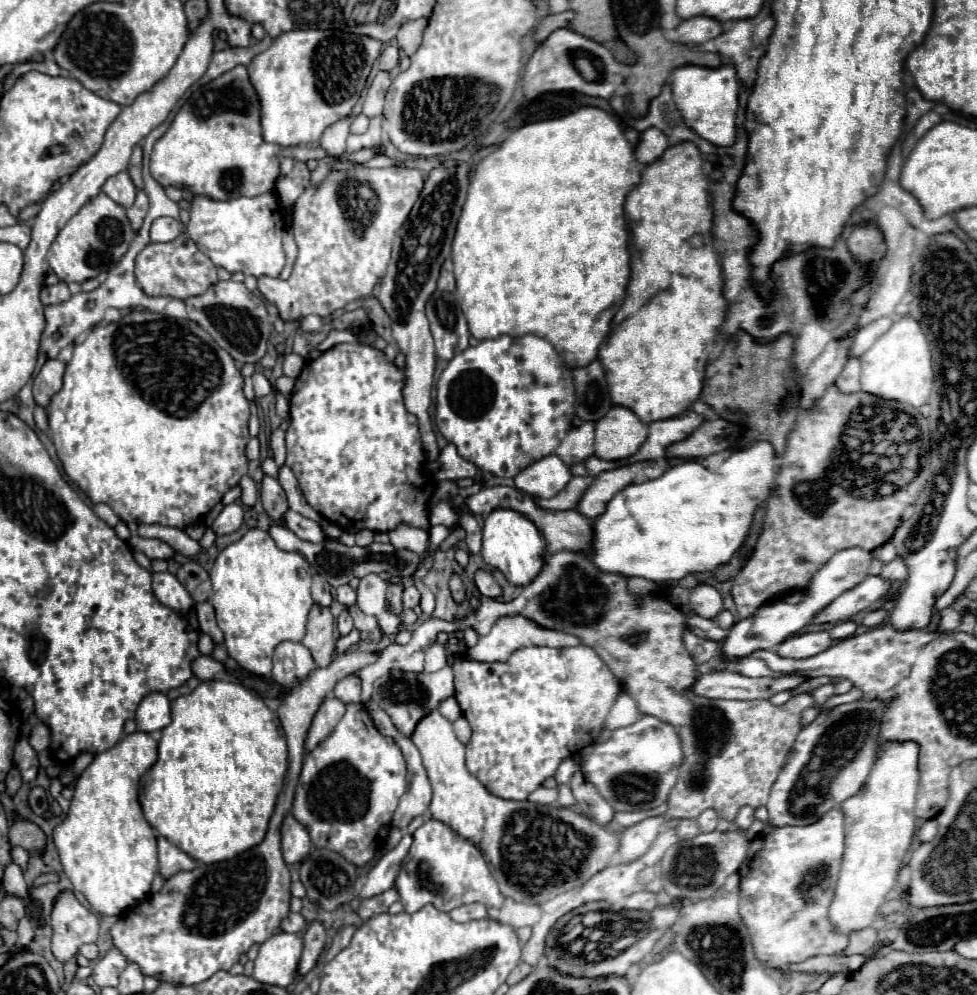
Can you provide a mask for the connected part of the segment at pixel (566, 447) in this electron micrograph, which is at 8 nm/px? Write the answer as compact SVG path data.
M583 422L579 428L571 428L565 440L559 444L555 454L567 464L583 462L585 458L593 456L593 422Z

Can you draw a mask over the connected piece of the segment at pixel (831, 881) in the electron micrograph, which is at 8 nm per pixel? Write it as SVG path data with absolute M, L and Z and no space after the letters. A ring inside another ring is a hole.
M829 810L821 820L815 820L807 826L785 826L785 828L773 828L769 822L765 822L765 830L751 842L751 858L747 860L747 866L741 872L741 886L739 886L739 898L741 898L741 918L745 926L751 932L751 942L755 948L757 960L765 964L771 970L779 970L785 974L785 978L791 976L791 964L805 962L811 956L821 954L839 954L847 946L847 936L837 932L833 924L829 924L829 904L833 900L833 890L837 882L837 872L843 856L843 814L839 810ZM819 872L825 876L821 884L815 884L811 888L803 888L809 874Z

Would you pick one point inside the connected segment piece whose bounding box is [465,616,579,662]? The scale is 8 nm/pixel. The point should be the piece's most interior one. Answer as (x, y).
(508, 634)

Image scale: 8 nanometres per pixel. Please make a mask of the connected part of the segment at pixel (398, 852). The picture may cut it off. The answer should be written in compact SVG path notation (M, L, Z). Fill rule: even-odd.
M403 834L401 842L393 850L385 852L381 856L381 860L367 874L367 882L365 882L363 890L359 892L359 898L371 898L375 894L381 894L381 892L389 890L395 884L397 872L401 870L401 862L407 856L411 844L413 844L413 836L411 834Z

